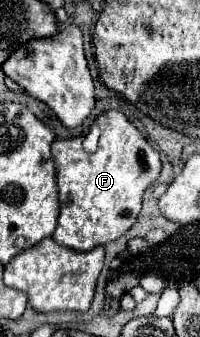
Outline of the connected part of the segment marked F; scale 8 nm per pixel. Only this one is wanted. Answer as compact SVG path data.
M108 110L98 116L102 130L98 150L88 154L82 148L82 136L54 140L52 158L56 164L56 180L60 190L60 218L52 238L78 252L108 244L126 234L136 222L144 190L158 178L162 162L158 150L136 130L136 126L120 112Z

